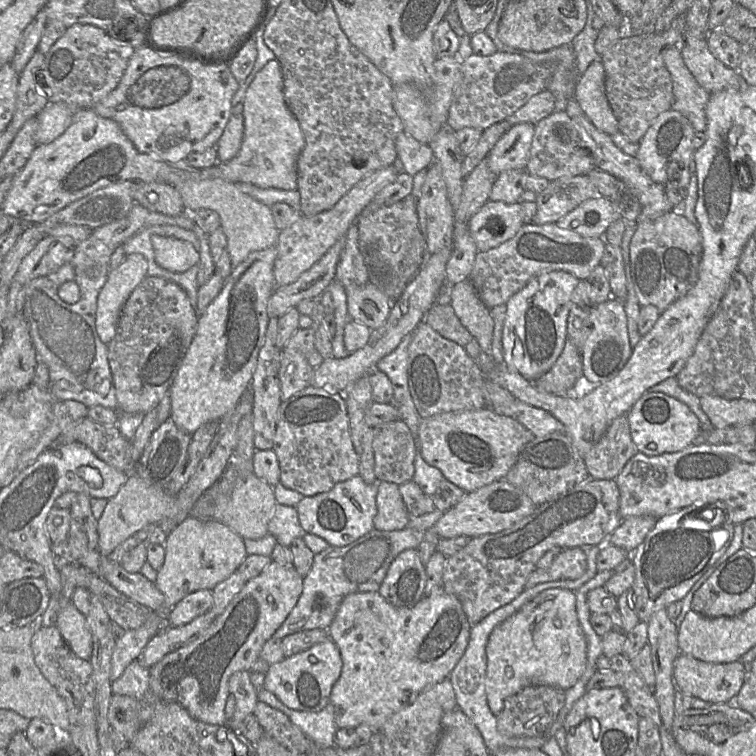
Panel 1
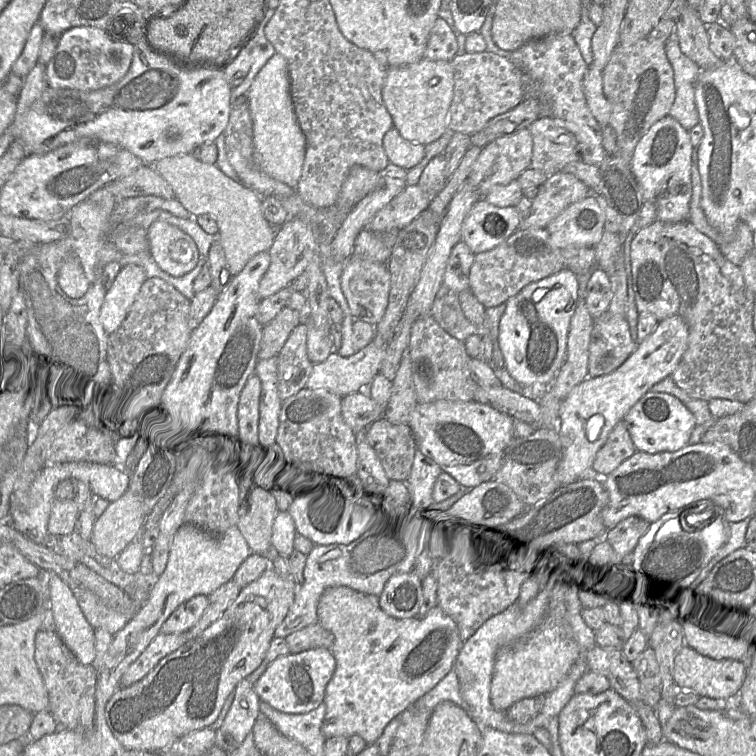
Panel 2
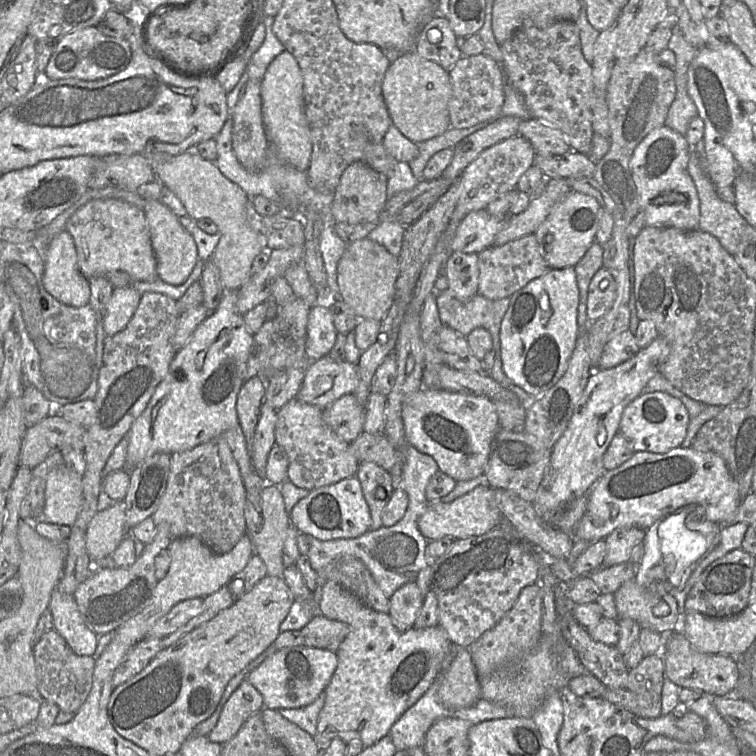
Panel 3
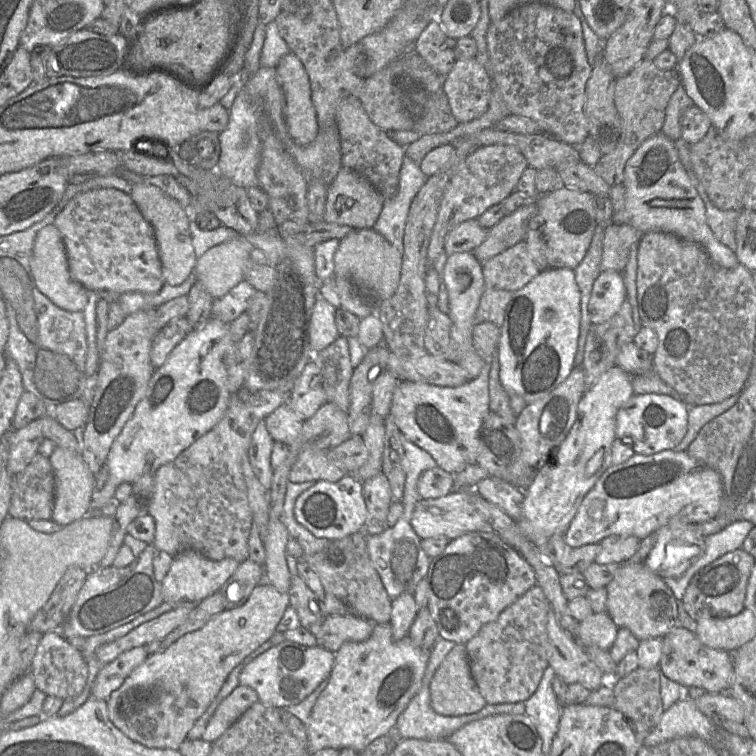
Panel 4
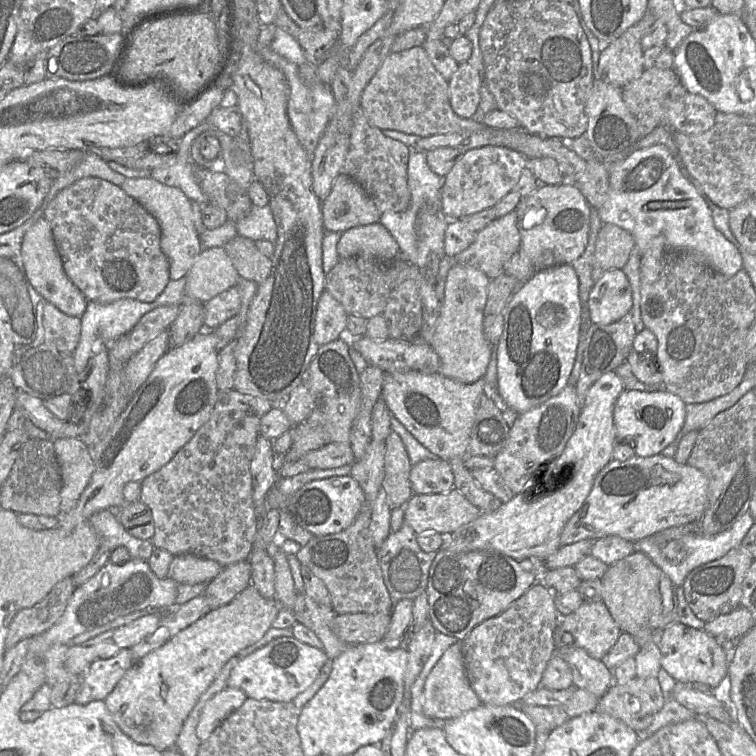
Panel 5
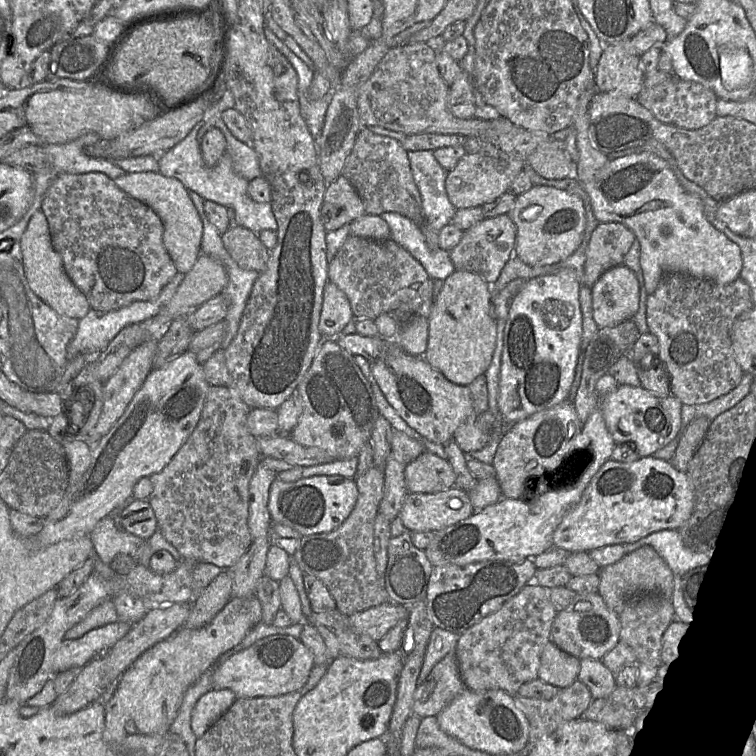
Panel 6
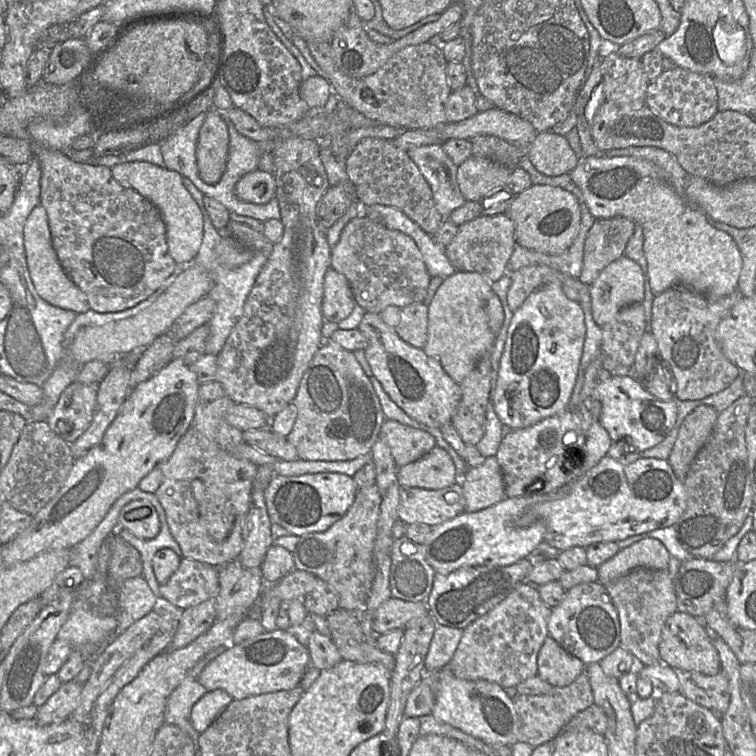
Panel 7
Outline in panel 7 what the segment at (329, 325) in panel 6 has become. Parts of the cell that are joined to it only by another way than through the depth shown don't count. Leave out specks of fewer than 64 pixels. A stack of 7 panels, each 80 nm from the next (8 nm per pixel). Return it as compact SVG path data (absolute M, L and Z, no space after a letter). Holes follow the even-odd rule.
M330 267L324 277L323 322L338 324L352 313L354 306L355 300L347 278Z

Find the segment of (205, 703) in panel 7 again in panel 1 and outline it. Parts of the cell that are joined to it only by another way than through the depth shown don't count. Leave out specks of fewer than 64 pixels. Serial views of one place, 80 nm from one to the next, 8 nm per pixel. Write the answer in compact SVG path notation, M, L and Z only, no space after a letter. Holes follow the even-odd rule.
M237 671L229 679L229 693L235 697L236 706L228 727L237 730L246 717L253 713L258 701L258 691L250 682L250 671Z

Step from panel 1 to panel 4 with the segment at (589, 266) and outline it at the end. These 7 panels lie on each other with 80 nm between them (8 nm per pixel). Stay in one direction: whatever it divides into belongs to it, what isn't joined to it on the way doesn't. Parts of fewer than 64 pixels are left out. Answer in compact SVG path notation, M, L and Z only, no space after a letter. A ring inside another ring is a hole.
M520 241L504 252L482 263L486 288L515 292L540 272L540 268L529 255L526 242Z

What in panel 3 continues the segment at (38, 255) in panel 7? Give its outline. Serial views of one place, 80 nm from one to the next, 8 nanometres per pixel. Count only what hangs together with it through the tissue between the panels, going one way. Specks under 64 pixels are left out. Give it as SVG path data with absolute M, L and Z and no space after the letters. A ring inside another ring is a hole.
M66 229L48 245L42 282L46 291L65 305L80 307L89 302L89 280L79 270L76 248Z

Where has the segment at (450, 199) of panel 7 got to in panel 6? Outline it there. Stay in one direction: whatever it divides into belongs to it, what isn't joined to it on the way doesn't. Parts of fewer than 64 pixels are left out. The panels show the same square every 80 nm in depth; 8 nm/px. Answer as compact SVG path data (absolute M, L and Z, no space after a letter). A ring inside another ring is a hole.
M432 150L407 151L413 179L419 189L422 200L422 211L425 222L436 231L452 223L456 213L455 207L449 201L445 182L448 172L439 164Z

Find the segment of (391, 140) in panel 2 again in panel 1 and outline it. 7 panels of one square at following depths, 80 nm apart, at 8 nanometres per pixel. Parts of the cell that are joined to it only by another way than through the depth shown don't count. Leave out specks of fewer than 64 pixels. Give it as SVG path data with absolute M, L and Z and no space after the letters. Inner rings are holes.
M404 131L397 135L395 147L401 170L410 176L428 169L434 161L433 151L429 145L418 142Z

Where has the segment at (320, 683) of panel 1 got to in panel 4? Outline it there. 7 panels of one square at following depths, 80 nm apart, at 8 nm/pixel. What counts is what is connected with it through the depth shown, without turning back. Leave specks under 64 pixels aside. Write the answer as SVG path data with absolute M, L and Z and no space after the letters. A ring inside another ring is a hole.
M284 640L247 664L239 674L239 684L254 689L265 706L285 708L306 698L330 676L335 653L321 646L303 646Z

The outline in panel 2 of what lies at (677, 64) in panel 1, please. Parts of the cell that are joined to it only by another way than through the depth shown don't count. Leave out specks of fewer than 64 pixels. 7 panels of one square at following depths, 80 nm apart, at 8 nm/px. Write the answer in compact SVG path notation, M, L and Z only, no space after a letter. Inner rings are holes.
M675 29L673 36L665 44L665 54L673 69L675 86L675 100L668 115L689 131L699 123L695 86L701 70L682 53Z

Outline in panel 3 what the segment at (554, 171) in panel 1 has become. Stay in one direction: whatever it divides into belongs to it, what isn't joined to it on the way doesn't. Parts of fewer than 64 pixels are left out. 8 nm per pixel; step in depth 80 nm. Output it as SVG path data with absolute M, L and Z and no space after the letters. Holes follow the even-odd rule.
M539 119L521 120L518 135L526 138L532 144L535 153L544 157L562 155L572 150L559 129Z

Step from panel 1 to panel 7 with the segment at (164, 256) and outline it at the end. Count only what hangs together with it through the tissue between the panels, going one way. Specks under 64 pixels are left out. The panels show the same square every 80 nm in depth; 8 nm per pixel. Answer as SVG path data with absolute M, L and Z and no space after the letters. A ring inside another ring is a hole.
M146 161L115 165L112 175L120 185L135 190L158 208L166 225L167 245L173 260L187 265L193 262L202 243L203 217L197 203L185 188L182 175Z

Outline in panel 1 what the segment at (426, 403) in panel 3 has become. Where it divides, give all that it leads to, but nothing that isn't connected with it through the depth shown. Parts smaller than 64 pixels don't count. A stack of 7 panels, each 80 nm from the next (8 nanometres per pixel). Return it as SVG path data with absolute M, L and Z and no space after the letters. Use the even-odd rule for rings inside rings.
M482 407L475 410L444 412L420 419L418 438L423 459L429 465L439 469L445 479L469 493L504 479L515 464L522 448L534 436L515 419L500 415L489 407Z

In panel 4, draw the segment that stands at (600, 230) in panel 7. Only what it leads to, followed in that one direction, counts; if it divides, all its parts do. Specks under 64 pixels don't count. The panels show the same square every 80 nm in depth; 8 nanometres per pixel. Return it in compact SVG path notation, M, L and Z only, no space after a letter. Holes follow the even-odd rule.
M611 223L604 228L602 270L622 272L630 257L632 244L637 243L641 232L631 225Z

